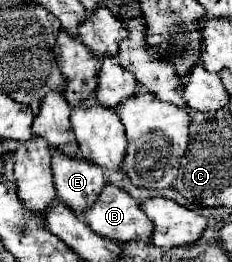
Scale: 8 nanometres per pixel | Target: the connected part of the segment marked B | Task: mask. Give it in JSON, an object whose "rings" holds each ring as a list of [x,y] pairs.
{"rings":[[[106,183],[102,187],[102,193],[96,197],[96,201],[82,213],[84,221],[90,225],[90,229],[102,237],[114,239],[114,241],[148,241],[150,239],[150,219],[146,213],[142,213],[136,199],[132,199],[124,189],[114,187]]]}

